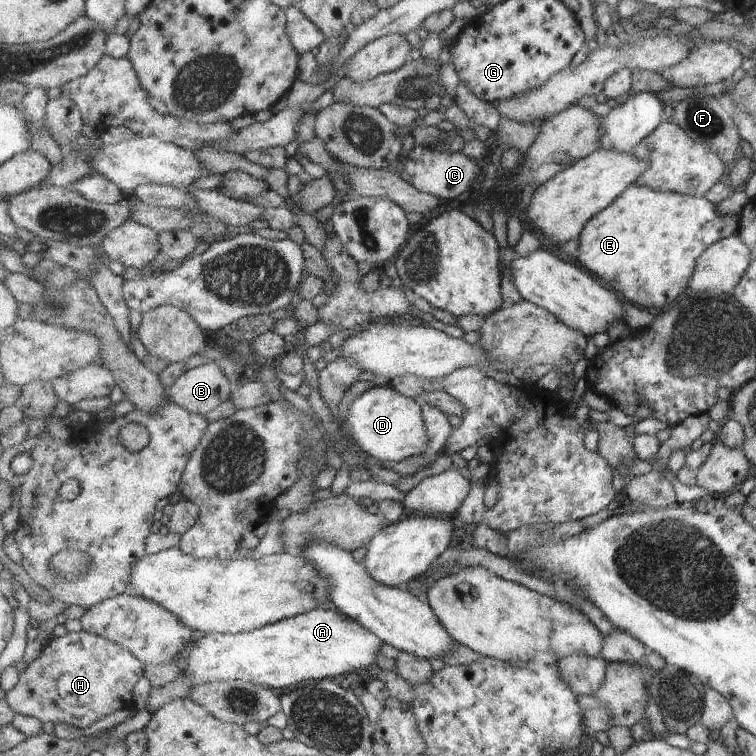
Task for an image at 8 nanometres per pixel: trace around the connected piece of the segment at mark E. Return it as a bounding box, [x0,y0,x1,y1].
[576,182,737,313]

